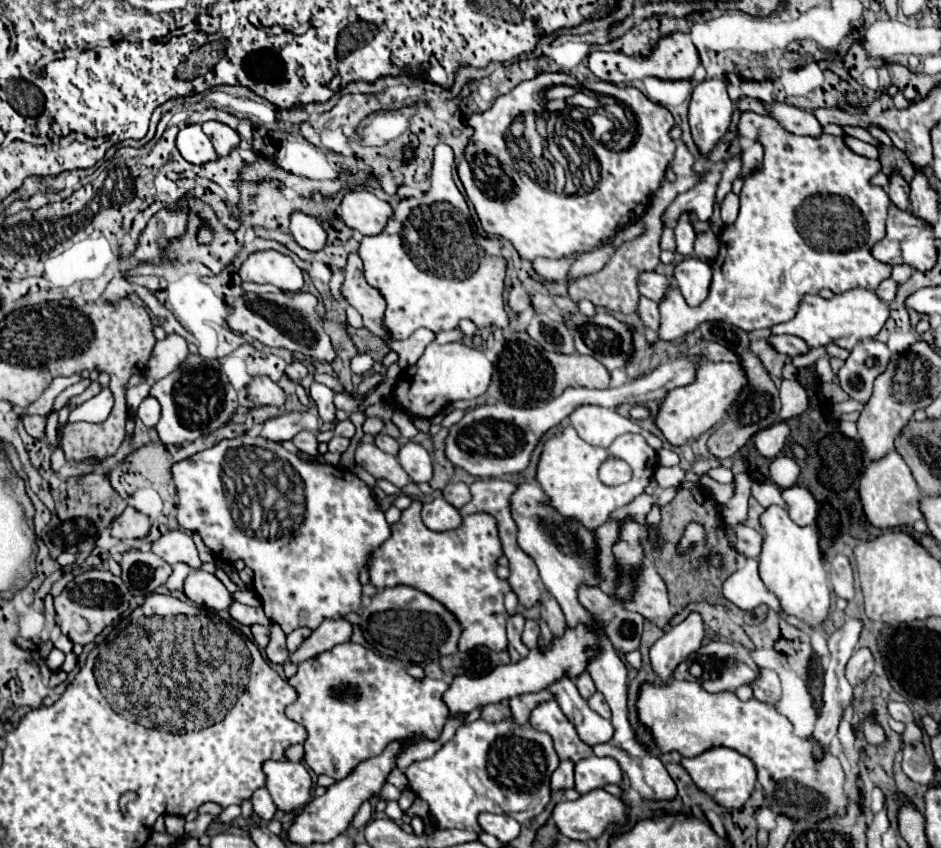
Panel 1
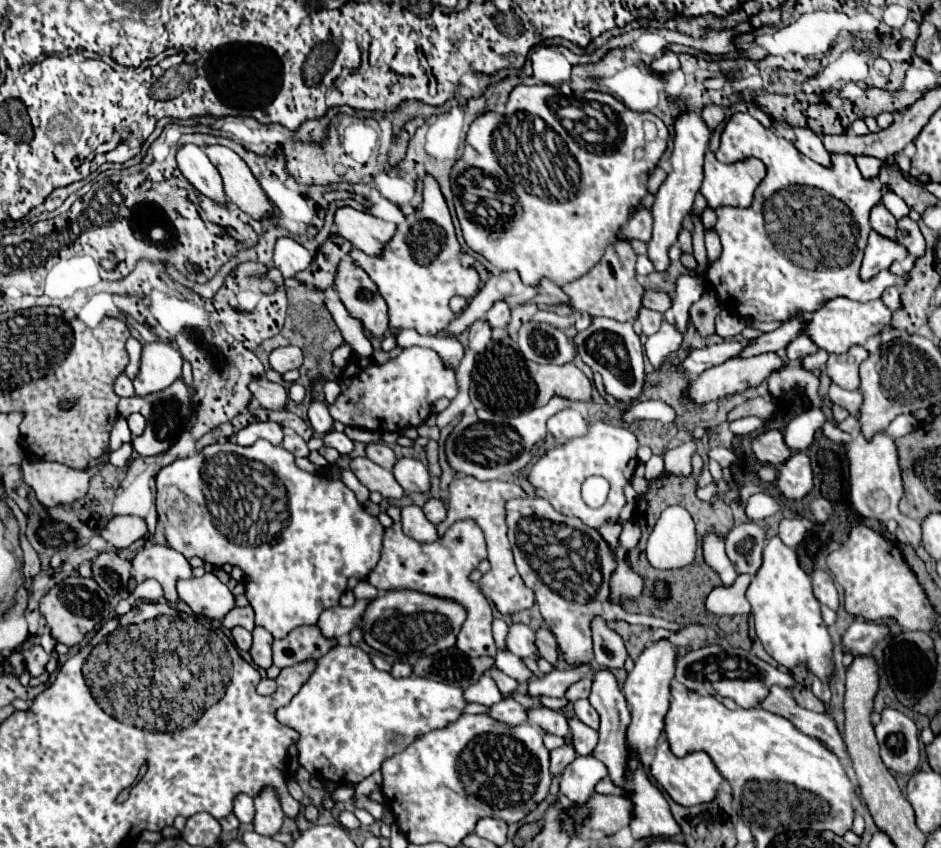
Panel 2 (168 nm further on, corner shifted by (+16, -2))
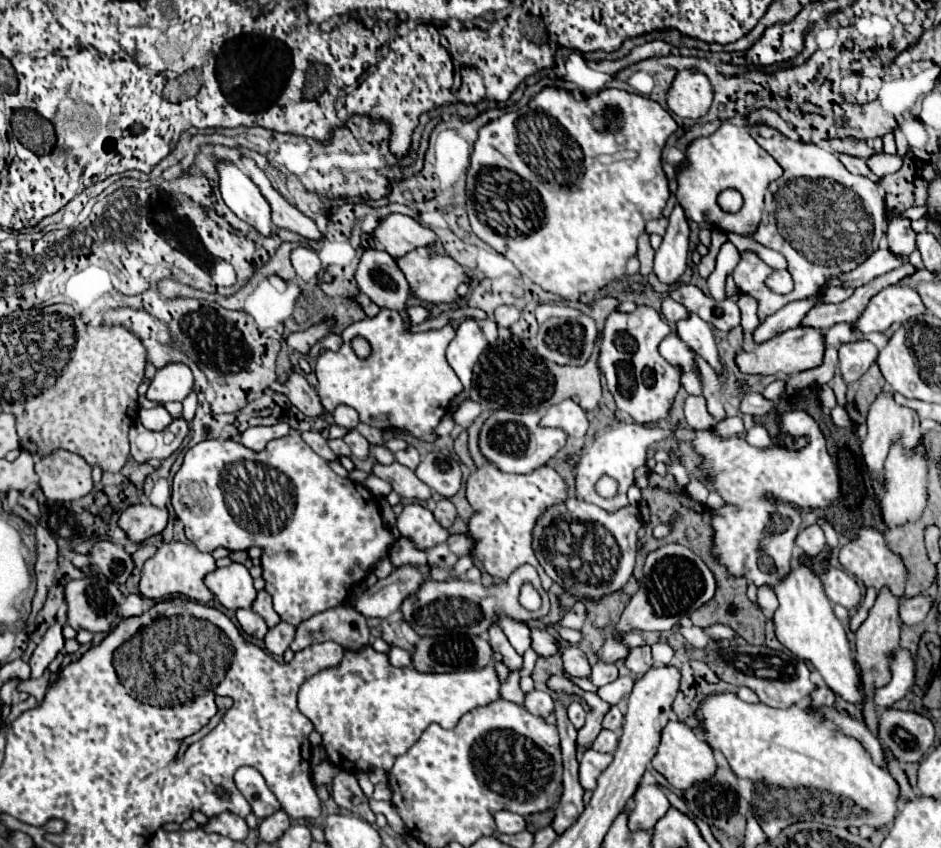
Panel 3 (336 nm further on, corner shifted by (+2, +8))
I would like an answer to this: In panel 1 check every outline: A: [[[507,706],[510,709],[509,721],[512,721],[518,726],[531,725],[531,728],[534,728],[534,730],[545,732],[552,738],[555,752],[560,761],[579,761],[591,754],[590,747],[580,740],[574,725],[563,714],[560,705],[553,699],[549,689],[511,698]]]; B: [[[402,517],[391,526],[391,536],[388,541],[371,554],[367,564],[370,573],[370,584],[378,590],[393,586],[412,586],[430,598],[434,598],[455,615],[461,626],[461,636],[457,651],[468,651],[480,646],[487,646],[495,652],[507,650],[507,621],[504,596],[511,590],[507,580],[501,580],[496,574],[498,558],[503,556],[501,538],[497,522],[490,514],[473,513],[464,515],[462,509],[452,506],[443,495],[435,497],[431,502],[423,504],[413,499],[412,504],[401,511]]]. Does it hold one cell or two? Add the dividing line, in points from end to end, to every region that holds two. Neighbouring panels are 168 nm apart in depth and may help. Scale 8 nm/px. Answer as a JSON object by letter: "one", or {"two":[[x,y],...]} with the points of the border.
{"A":{"two":[[552,699],[549,698],[546,701],[542,701],[530,712],[528,717],[529,724]]},"B":{"two":[[423,504],[420,510],[421,520],[435,531],[457,527],[464,515]]}}

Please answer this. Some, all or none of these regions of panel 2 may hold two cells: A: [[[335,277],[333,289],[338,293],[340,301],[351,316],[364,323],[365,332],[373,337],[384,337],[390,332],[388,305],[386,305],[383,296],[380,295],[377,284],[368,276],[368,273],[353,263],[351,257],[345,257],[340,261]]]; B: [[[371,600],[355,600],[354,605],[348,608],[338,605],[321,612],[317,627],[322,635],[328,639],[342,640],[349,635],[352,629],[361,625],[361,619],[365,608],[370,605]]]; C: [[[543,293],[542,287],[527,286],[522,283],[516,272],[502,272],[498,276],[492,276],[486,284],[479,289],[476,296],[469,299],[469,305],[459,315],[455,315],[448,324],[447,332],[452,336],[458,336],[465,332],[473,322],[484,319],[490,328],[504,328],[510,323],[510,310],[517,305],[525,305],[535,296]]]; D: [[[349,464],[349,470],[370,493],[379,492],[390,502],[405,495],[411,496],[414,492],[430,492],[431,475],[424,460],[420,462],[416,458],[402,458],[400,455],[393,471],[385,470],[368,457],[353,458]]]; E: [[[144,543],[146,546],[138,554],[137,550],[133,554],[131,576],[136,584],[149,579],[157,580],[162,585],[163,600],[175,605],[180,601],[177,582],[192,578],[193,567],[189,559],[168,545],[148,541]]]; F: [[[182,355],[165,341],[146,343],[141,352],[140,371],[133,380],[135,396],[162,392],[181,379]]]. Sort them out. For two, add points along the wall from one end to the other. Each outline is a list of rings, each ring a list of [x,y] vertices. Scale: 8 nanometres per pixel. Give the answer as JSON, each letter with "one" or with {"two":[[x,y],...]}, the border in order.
{"A":"one","B":"one","C":{"two":[[511,307],[502,300],[496,301],[487,310],[484,319]]},"D":{"two":[[393,471],[393,477],[405,494]]},"E":"one","F":"one"}

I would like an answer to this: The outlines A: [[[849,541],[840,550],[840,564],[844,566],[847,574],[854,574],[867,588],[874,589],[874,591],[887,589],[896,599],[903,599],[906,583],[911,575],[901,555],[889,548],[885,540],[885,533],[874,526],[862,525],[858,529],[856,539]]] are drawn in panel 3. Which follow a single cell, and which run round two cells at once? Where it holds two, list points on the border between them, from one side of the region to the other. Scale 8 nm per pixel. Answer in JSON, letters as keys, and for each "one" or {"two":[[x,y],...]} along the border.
{"A":"one"}

